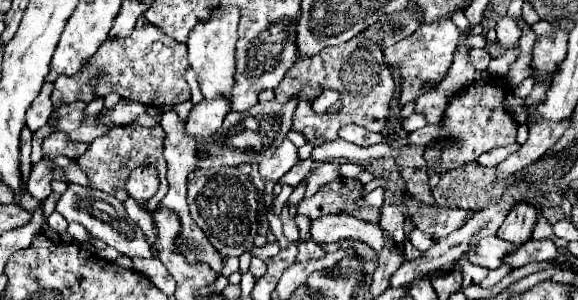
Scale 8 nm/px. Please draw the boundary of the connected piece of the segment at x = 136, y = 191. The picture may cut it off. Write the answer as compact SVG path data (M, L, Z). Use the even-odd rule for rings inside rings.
M138 166L126 180L126 192L138 204L148 202L158 192L158 172L152 166Z

